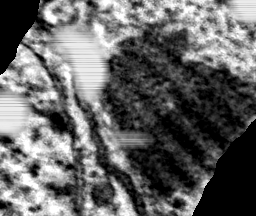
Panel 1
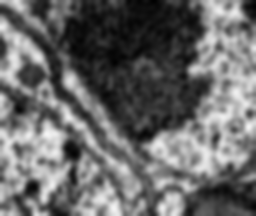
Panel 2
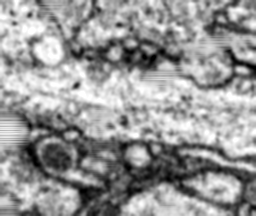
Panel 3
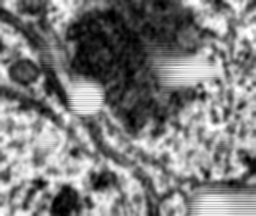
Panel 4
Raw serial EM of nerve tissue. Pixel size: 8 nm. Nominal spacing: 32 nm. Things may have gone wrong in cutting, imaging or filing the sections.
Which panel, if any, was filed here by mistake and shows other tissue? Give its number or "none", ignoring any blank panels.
3

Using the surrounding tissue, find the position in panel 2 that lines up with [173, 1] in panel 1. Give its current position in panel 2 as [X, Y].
[235, 109]

